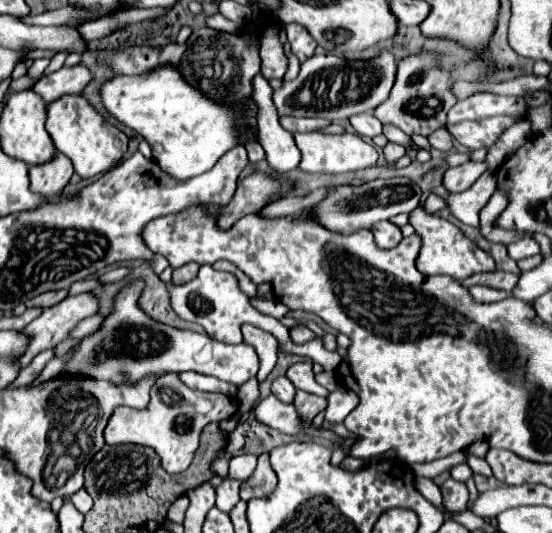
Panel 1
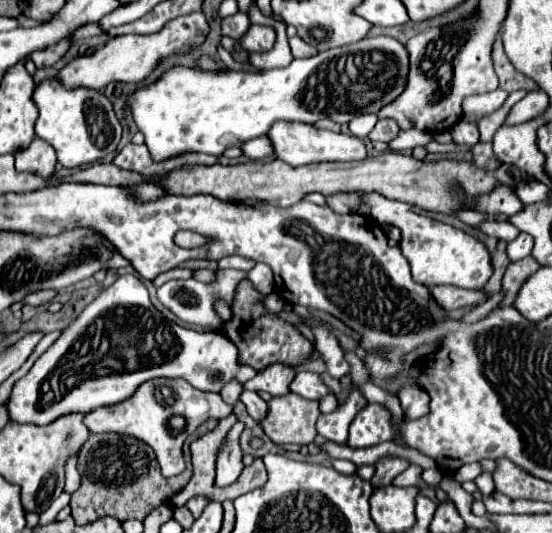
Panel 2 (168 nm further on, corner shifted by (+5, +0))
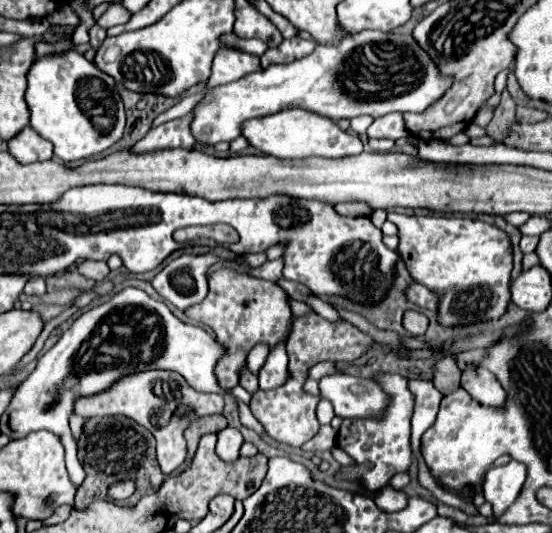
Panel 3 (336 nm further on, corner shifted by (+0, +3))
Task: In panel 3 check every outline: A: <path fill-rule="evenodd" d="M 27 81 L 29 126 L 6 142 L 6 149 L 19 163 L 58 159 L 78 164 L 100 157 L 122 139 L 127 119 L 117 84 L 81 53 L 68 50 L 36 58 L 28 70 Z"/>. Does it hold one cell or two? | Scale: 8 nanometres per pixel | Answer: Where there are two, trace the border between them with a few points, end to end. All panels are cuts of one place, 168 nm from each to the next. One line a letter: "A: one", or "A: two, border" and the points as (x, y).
A: two, border (29, 125), (51, 144), (54, 158)

